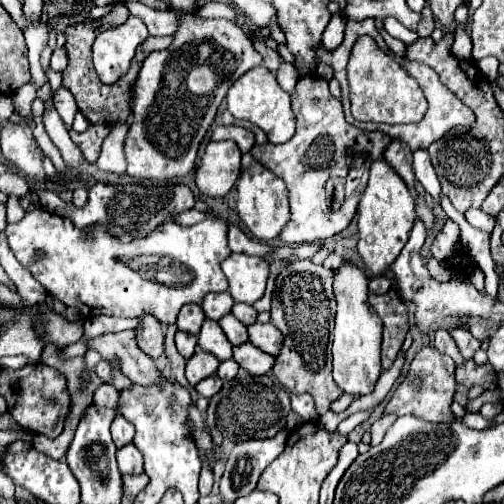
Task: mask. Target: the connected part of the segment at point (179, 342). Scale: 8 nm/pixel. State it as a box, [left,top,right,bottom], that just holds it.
[176,331,196,359]

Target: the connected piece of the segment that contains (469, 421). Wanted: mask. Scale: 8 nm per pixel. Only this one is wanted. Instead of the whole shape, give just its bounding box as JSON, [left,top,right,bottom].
[462,413,494,431]

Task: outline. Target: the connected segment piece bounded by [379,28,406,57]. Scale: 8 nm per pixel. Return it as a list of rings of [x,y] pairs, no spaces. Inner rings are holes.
[[[384,28],[379,30],[379,33],[388,45],[390,51],[392,51],[396,56],[405,57],[406,45],[402,41],[390,36]]]

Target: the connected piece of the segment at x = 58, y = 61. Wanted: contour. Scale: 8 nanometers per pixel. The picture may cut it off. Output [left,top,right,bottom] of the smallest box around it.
[52,47,68,71]

